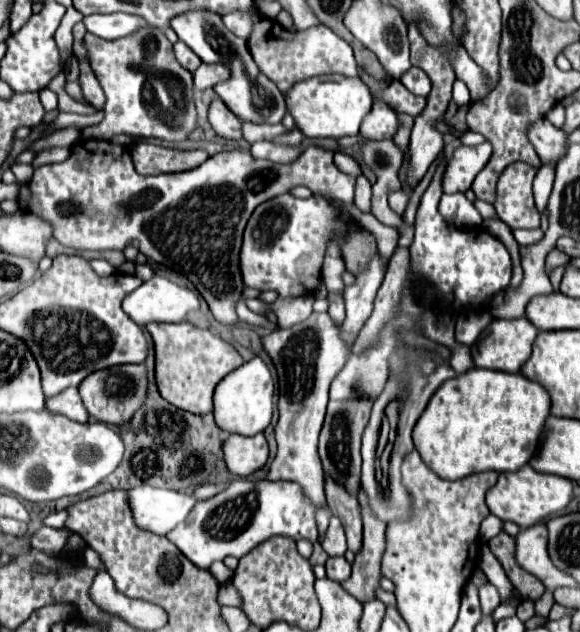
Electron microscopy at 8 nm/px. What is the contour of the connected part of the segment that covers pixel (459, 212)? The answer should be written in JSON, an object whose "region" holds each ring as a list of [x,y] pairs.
{"region":[[[459,192],[443,194],[439,202],[439,212],[449,222],[449,226],[457,226],[457,228],[471,228],[471,226],[477,228],[483,222],[473,202],[469,202],[465,194],[459,194]]]}

